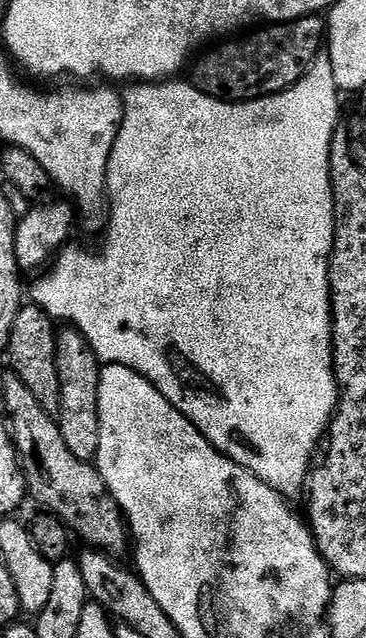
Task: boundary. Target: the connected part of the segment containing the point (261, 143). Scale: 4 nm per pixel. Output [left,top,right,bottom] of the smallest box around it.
[28,48,340,500]

